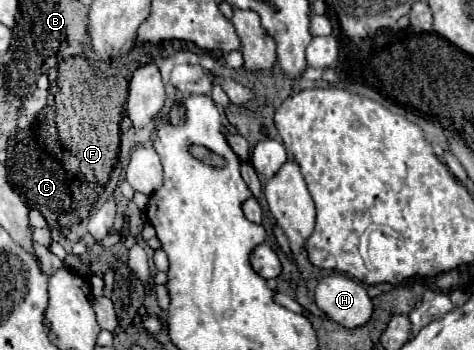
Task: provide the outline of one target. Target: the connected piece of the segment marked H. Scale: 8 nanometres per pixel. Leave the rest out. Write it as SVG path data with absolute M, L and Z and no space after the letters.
M328 274L320 278L314 290L314 300L330 320L348 328L362 326L372 316L372 300L366 288L344 274Z

